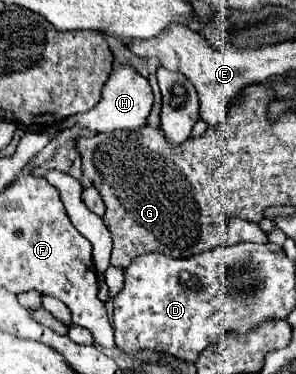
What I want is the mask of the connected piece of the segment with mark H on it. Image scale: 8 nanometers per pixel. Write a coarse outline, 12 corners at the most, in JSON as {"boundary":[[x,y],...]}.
{"boundary":[[113,68],[89,114],[59,128],[139,130],[153,110],[149,82]]}

